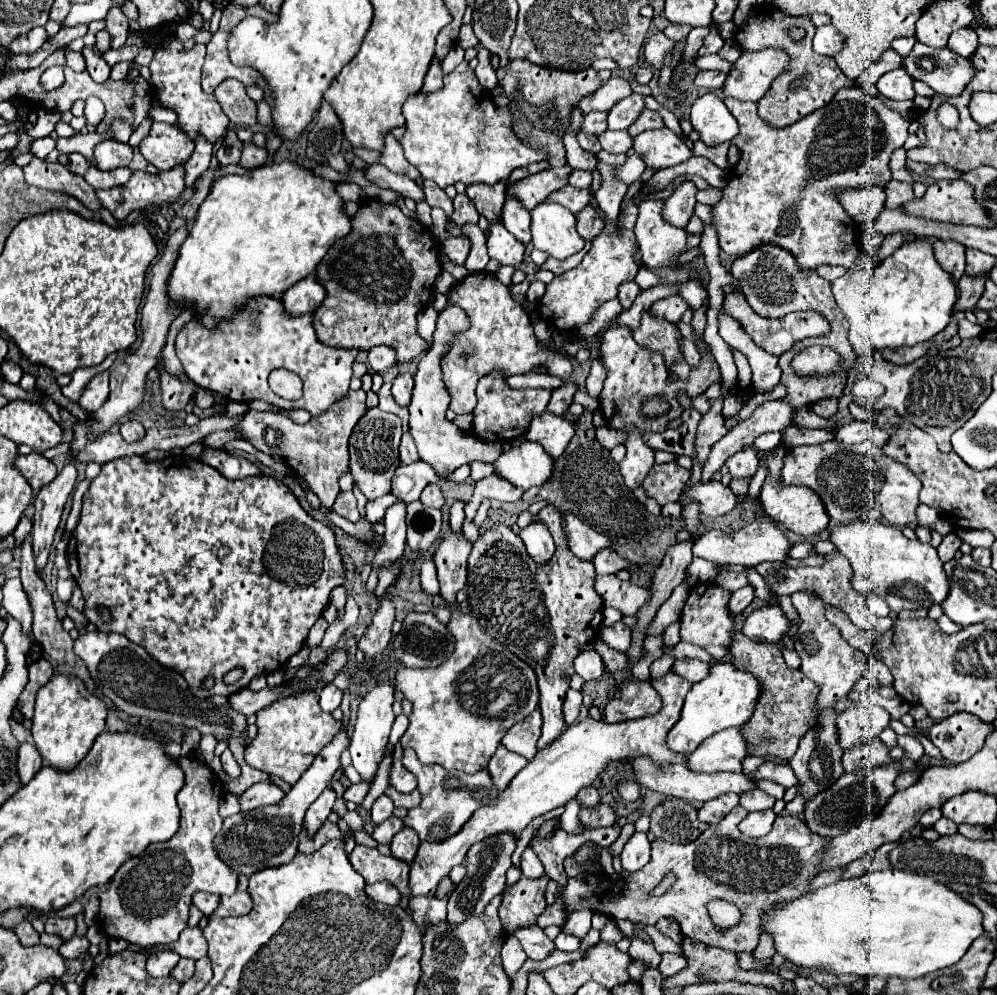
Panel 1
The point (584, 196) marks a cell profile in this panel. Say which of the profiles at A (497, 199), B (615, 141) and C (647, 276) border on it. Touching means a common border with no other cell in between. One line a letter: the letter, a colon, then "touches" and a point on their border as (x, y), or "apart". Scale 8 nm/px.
A: apart
B: apart
C: apart

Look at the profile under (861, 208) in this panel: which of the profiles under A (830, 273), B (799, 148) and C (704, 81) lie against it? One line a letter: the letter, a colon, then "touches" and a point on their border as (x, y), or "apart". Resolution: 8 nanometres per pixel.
A: apart
B: touches (852, 187)
C: apart

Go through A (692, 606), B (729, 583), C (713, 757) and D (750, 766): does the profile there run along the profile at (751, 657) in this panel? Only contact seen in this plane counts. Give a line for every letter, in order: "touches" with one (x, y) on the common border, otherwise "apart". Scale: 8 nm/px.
A: touches (730, 641)
B: apart
C: touches (743, 740)
D: touches (758, 756)

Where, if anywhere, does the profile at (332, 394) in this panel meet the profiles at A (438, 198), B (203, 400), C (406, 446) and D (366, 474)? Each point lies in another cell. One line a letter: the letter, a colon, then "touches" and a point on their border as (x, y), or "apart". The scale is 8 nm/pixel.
A: apart
B: touches (206, 389)
C: apart
D: apart

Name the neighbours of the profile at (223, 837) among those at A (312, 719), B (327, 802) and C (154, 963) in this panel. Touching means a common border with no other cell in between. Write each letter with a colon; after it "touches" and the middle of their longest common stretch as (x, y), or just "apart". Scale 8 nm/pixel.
A: touches (315, 757)
B: touches (311, 804)
C: apart

